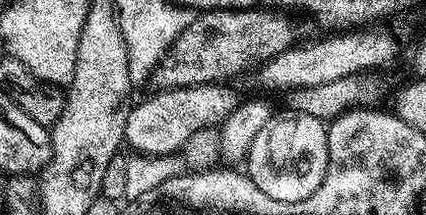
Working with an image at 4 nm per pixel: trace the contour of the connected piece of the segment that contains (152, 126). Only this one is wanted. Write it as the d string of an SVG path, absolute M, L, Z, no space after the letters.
M214 85L205 87L171 87L169 89L159 90L159 95L154 95L151 99L146 99L143 103L135 102L130 107L130 112L126 118L126 137L125 146L131 147L131 152L137 153L142 157L155 157L172 155L181 152L182 146L192 137L192 133L200 133L200 129L205 127L218 127L221 125L230 113L232 113L236 104L235 97L229 95L226 91L220 91Z

